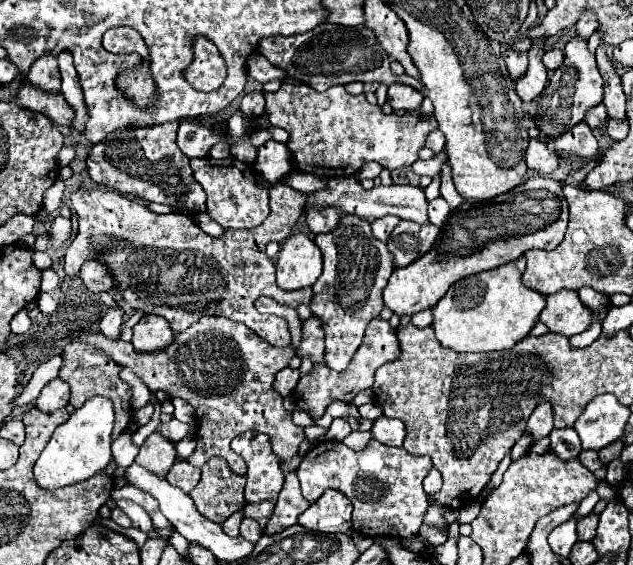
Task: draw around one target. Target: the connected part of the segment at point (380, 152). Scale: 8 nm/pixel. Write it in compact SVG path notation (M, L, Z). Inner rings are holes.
M282 83L276 93L262 93L274 127L282 127L290 133L286 145L290 147L298 169L322 179L352 177L368 161L376 161L390 171L408 167L418 159L418 151L424 149L426 137L438 129L432 115L384 115L378 105L366 101L364 93L350 95L344 85L334 85L328 91L318 93L304 83Z

